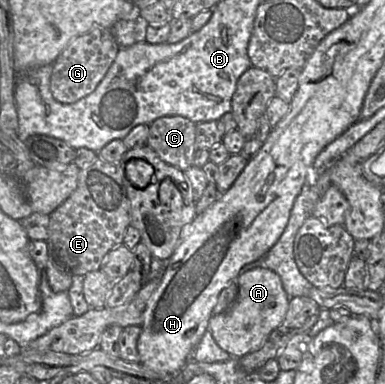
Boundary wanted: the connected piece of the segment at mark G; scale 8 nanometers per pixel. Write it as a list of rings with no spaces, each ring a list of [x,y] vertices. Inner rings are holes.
[[[94,27],[74,38],[53,63],[50,89],[60,103],[71,104],[91,94],[113,64],[120,47],[111,30]]]

